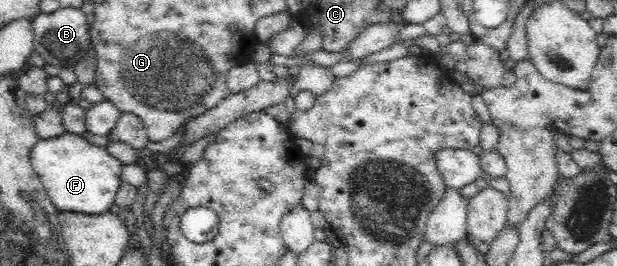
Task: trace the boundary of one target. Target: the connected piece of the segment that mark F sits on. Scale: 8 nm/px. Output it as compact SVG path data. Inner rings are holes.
M65 132L55 138L38 139L29 152L29 158L51 202L61 212L106 213L122 183L123 163L105 147L88 143L78 134Z

